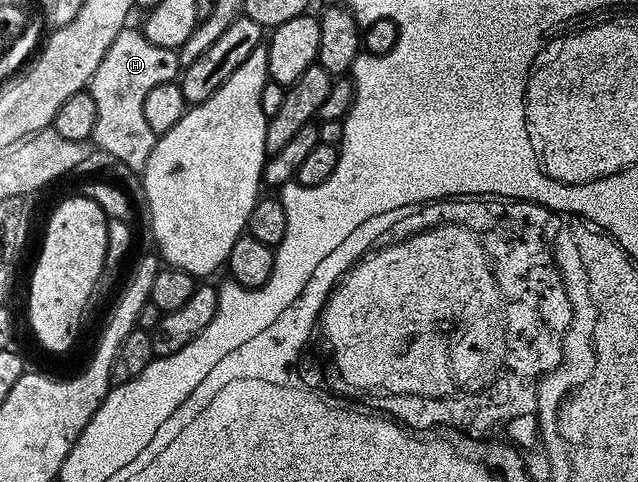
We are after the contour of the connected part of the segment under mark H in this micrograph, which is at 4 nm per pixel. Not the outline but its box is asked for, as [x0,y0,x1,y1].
[90,27,182,173]

